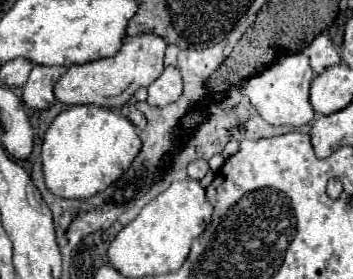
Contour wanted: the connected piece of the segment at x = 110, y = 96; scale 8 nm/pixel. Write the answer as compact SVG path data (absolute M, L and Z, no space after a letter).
M140 33L140 35L126 35L122 41L122 49L114 55L114 57L104 57L98 61L90 61L84 65L72 65L70 71L66 75L62 75L62 79L56 83L54 87L54 95L58 101L66 103L66 105L78 105L78 103L86 103L86 105L98 105L98 107L122 107L124 103L128 103L128 99L134 95L136 89L140 87L148 87L152 81L156 81L164 69L162 59L164 59L164 49L166 49L166 41L162 41L162 37L158 37L156 33Z

